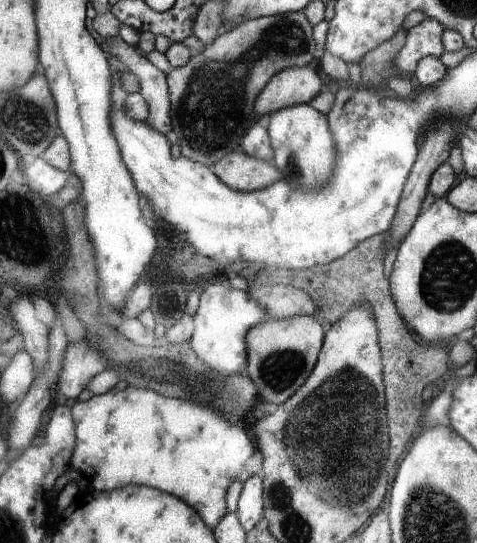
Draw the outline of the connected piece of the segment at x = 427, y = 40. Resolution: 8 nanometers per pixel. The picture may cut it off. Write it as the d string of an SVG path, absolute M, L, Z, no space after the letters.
M427 18L407 31L404 47L400 48L394 63L398 71L408 75L417 71L417 65L428 56L440 58L444 54L442 33L445 27L435 19Z

